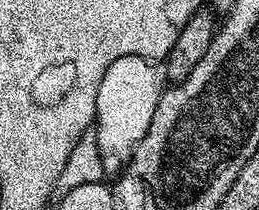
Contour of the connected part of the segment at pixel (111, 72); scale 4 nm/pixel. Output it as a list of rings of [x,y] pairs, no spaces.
[[[142,56],[115,58],[99,82],[99,94],[95,98],[95,129],[97,131],[98,154],[102,159],[104,175],[116,177],[131,162],[135,146],[143,142],[151,118],[155,118],[155,106],[167,87],[164,63],[148,60]]]

